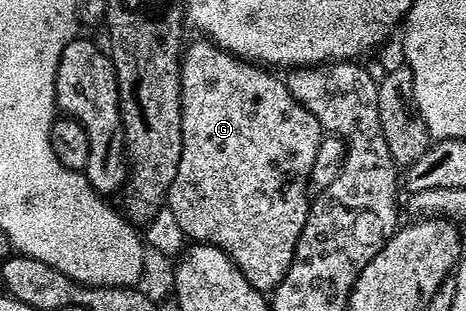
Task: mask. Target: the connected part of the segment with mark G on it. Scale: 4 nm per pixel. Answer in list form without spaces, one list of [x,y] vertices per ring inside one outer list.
[[[198,38],[195,44],[187,43],[182,54],[182,77],[180,86],[182,87],[182,153],[180,154],[180,166],[176,170],[176,178],[172,178],[170,191],[166,193],[166,204],[169,210],[176,216],[183,231],[185,239],[195,244],[211,244],[216,246],[227,258],[234,263],[248,278],[248,282],[255,290],[263,294],[273,293],[276,286],[288,274],[288,266],[292,266],[292,258],[296,250],[296,242],[304,230],[306,215],[310,213],[311,201],[306,200],[310,175],[312,174],[312,162],[315,161],[316,150],[319,149],[324,133],[320,122],[312,118],[296,98],[288,90],[285,79],[274,76],[273,71],[259,66],[253,62],[239,60],[237,56],[232,56],[219,48],[218,45],[210,43],[205,38]]]

